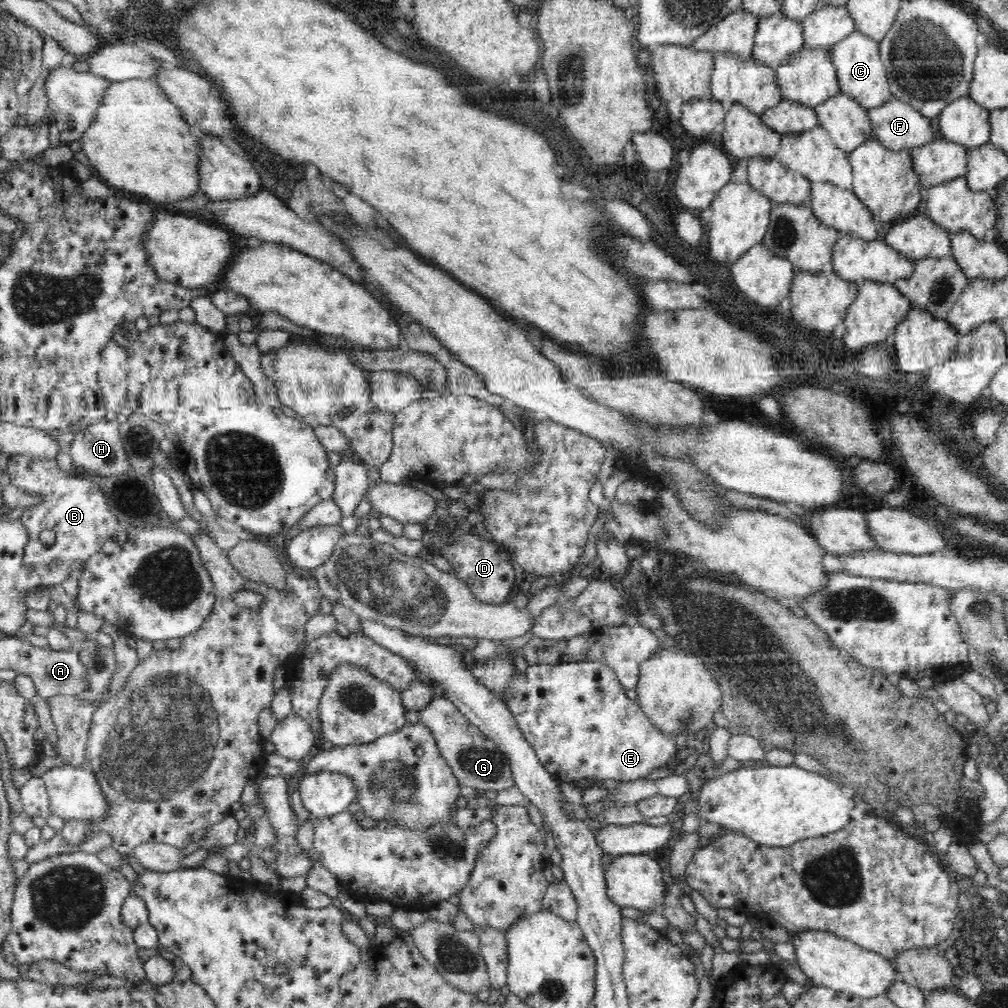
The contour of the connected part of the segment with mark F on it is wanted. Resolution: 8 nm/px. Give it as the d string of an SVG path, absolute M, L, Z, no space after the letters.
M890 98L888 102L868 110L873 127L873 136L889 149L914 148L926 144L934 138L930 119L923 116L918 108L911 106L907 101Z

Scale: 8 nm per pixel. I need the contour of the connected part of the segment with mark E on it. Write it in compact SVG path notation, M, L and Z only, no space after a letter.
M565 661L558 664L535 664L528 665L523 671L518 669L516 674L512 674L508 686L503 688L502 698L507 704L507 708L514 716L518 727L523 732L530 746L535 750L539 761L544 765L544 768L554 777L554 780L559 782L575 783L580 780L599 780L607 779L615 781L630 782L636 779L644 779L652 770L669 766L677 758L676 738L674 735L665 733L660 728L657 728L647 713L641 708L638 701L632 700L626 694L626 689L622 686L620 677L616 674L614 668L606 663L599 661Z

